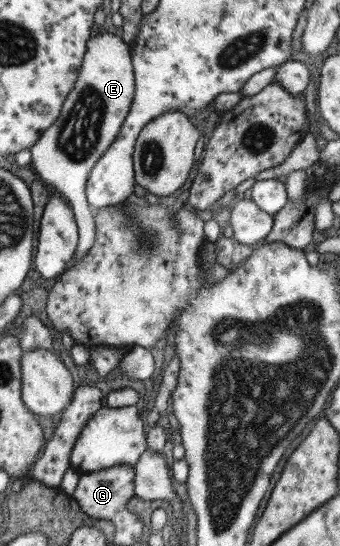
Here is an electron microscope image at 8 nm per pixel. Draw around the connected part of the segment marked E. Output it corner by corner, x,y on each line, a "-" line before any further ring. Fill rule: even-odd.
101,31
88,40
76,84
68,92
60,116
32,146
31,163
40,175
40,180
56,186
74,212
79,230
78,248
73,259
75,261
88,255
96,237
94,209
88,205
86,196
90,172
116,140
125,116
130,112
134,92
135,74
130,44
110,32

